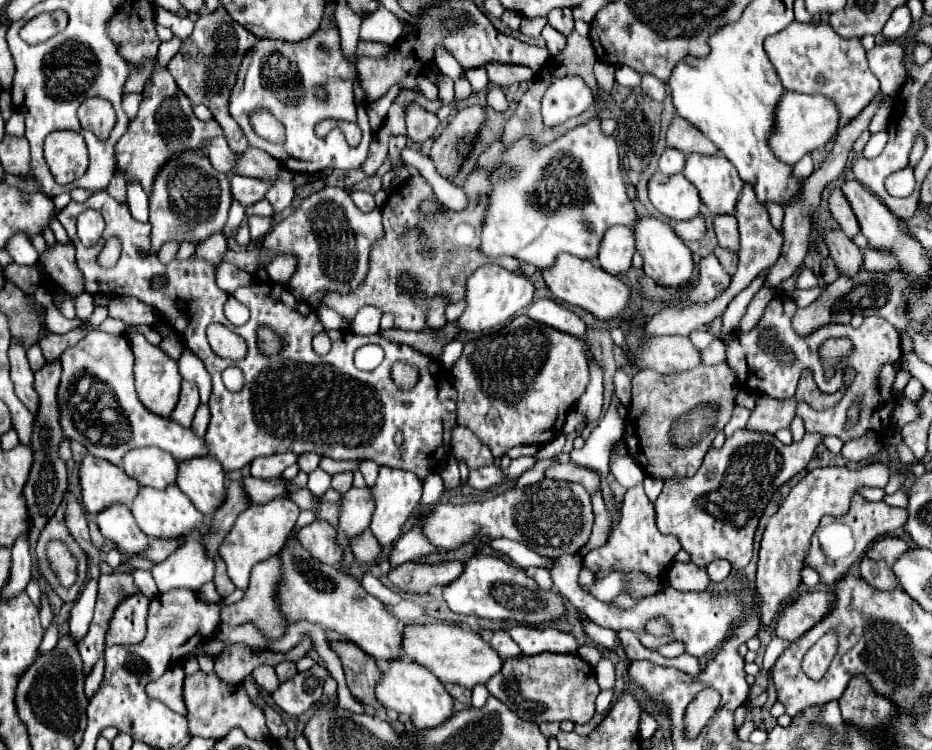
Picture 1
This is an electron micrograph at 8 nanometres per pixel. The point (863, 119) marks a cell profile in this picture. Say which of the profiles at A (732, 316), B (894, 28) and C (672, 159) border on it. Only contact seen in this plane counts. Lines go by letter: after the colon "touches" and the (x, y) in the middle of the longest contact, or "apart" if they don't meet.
A: touches (766, 276)
B: apart
C: apart

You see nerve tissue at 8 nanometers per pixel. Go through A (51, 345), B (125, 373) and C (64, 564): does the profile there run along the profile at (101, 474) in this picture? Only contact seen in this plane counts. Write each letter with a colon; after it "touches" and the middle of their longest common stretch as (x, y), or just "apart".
A: apart
B: touches (103, 458)
C: apart

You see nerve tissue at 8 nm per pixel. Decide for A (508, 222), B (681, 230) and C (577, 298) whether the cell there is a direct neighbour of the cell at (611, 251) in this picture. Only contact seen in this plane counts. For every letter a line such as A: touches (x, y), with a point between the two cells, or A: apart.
A: touches (605, 231)
B: apart
C: touches (605, 270)

